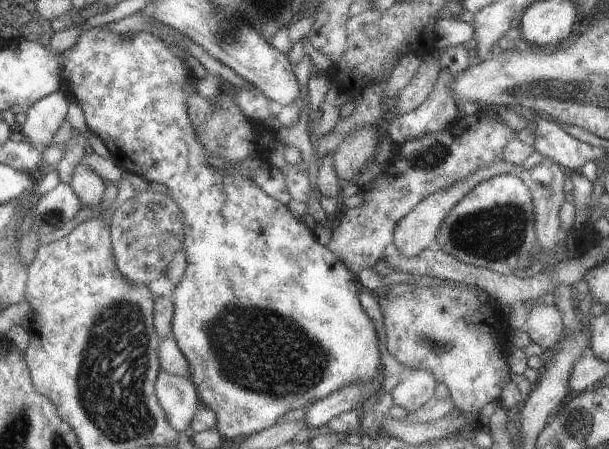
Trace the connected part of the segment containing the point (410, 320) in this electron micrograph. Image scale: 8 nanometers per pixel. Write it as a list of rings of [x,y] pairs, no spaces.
[[[406,283],[388,285],[388,293],[384,297],[376,297],[380,305],[386,347],[388,353],[398,361],[412,369],[426,369],[434,373],[434,379],[448,387],[448,393],[454,401],[454,409],[462,413],[478,413],[488,403],[498,403],[502,387],[508,383],[510,369],[506,363],[506,353],[512,347],[512,335],[506,319],[496,311],[494,301],[486,301],[478,305],[478,289],[462,289],[462,287],[416,287]]]

